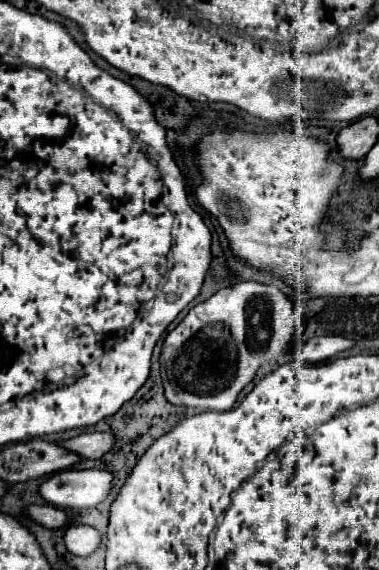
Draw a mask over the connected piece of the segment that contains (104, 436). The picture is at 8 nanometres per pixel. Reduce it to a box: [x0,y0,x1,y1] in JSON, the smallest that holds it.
[56,432,114,460]

